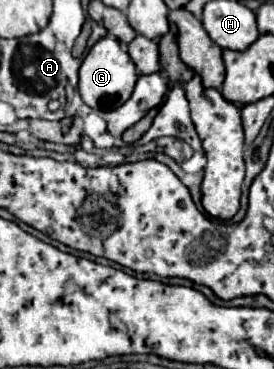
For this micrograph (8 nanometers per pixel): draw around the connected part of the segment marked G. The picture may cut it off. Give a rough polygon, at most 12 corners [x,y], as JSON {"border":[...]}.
{"border":[[107,34],[79,68],[79,92],[95,110],[115,110],[139,74]]}

